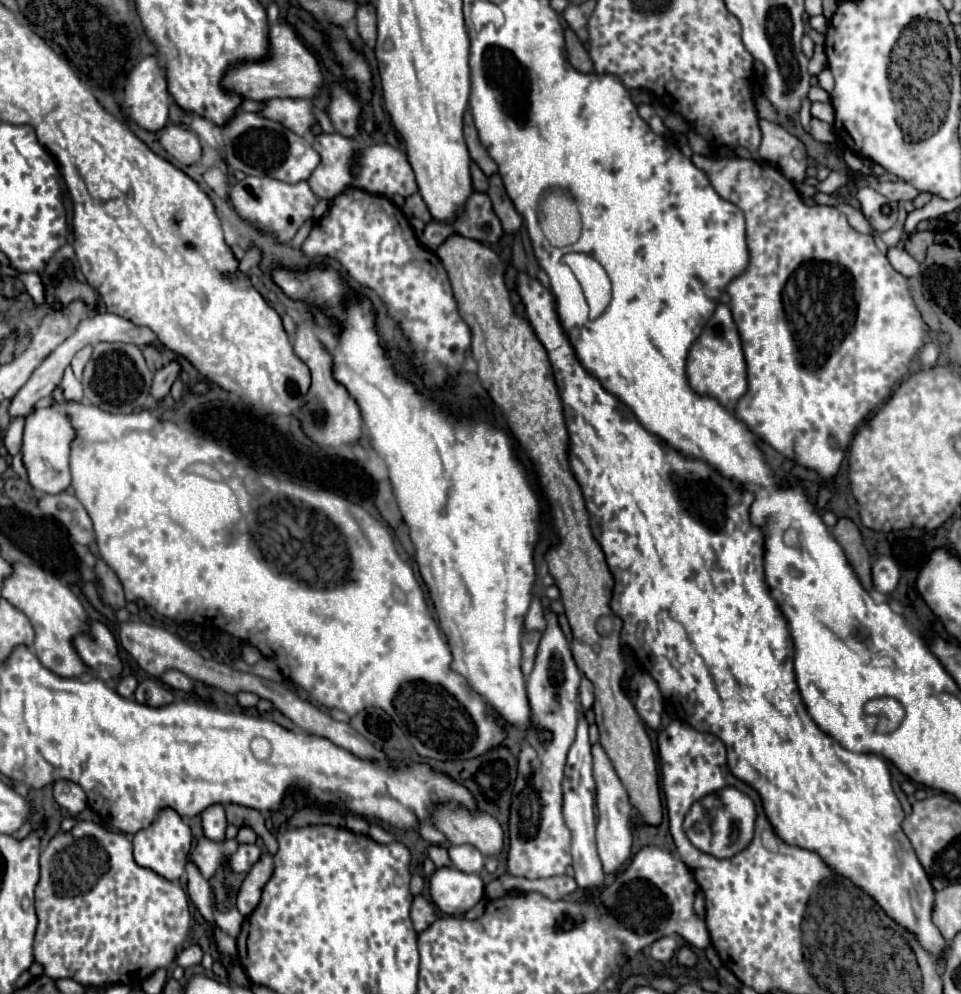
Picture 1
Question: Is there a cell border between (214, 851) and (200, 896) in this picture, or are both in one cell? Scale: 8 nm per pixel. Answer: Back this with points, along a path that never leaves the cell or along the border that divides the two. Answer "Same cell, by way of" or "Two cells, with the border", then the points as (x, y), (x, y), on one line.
Two cells, with the border (189, 859), (191, 859), (197, 865), (197, 868), (199, 868), (200, 873), (203, 876)

